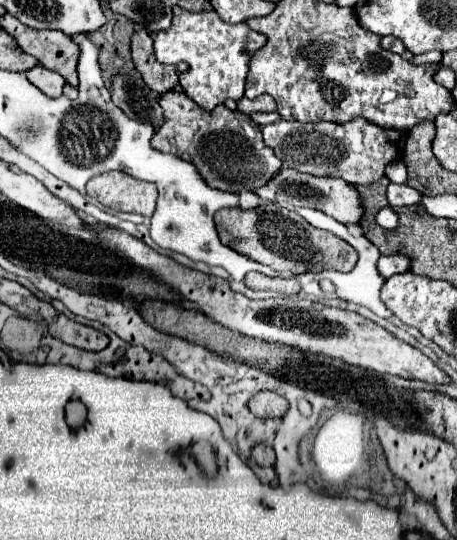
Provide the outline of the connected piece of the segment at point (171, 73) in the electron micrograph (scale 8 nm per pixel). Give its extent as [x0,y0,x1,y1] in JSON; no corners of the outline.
[131,29,179,97]

